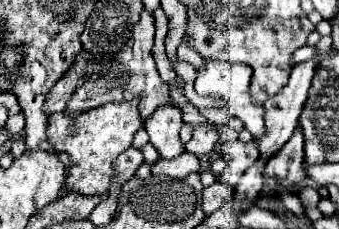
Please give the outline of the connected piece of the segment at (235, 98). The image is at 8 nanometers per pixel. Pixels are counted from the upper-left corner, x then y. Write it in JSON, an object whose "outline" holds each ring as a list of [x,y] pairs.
{"outline":[[[208,60],[208,62],[204,62],[204,70],[198,72],[196,92],[198,92],[198,96],[220,94],[226,100],[228,108],[242,120],[244,128],[254,138],[260,138],[264,134],[264,106],[260,106],[258,102],[254,102],[250,98],[250,76],[252,76],[252,70],[246,64],[230,64],[230,62]]]}

